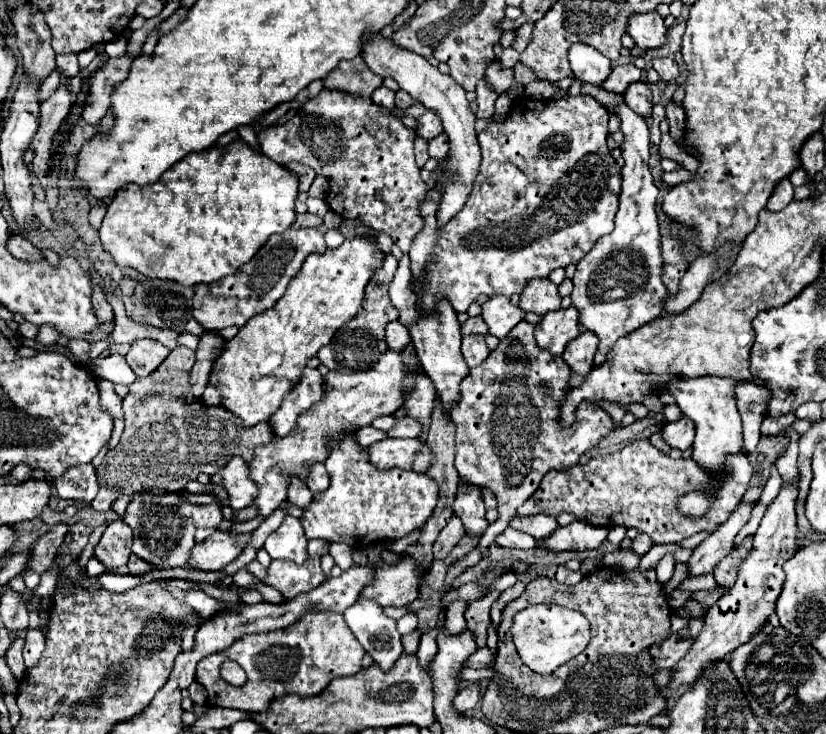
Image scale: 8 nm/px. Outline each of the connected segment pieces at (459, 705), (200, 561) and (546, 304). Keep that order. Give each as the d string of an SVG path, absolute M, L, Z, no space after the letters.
M468 686L468 688L464 688L462 692L458 692L458 696L456 696L456 700L454 700L454 708L456 708L458 712L468 712L468 710L472 710L472 708L478 704L480 698L482 698L480 686Z
M214 532L206 542L196 544L192 548L188 568L194 570L224 570L230 562L234 562L246 548L246 544L252 540L254 532L246 534L234 534L234 532Z
M532 278L524 292L520 294L520 308L524 312L534 312L544 316L546 312L560 308L560 294L556 284L552 284L548 278Z

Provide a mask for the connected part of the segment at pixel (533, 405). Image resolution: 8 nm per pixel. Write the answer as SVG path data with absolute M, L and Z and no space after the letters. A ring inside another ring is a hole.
M522 320L504 340L500 340L498 348L488 354L488 360L476 368L470 368L468 376L460 382L460 400L450 412L452 422L456 424L456 470L464 482L478 488L488 488L498 500L498 520L486 530L486 538L490 542L494 542L494 538L508 528L508 522L516 516L516 508L536 492L548 470L570 468L584 452L596 448L600 440L614 430L612 418L592 402L584 402L576 408L576 422L572 426L566 428L560 424L560 404L564 402L566 392L570 392L570 374L572 370L562 358L544 352L536 344L532 324ZM520 364L526 364L524 372L518 370Z

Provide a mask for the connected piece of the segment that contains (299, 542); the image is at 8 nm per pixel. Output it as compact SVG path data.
M286 516L284 522L280 524L280 528L274 530L266 538L264 548L274 560L292 560L294 564L300 566L308 560L306 544L308 544L308 540L304 536L304 528L302 528L300 520L294 516Z

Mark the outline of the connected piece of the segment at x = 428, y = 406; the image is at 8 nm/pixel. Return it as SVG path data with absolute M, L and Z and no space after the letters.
M418 376L418 378L410 380L408 386L410 386L410 394L408 394L408 400L404 402L404 408L408 410L408 416L422 422L424 432L420 434L420 440L426 440L436 390L432 388L432 380L428 380L428 376Z

